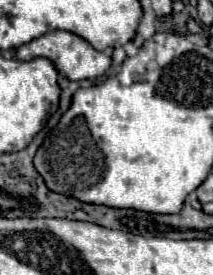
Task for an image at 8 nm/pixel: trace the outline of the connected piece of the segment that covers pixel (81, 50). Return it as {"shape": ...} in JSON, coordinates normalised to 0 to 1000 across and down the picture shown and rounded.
{"shape":[[[235,113],[235,120],[197,127],[197,135],[160,142],[160,149],[122,156],[122,164],[103,164],[75,185],[75,207],[94,222],[141,222],[141,215],[169,215],[169,207],[216,207],[216,215],[235,215],[263,236],[272,265],[300,273],[300,280],[319,280],[329,295],[460,287],[460,280],[479,280],[507,258],[507,244],[526,229],[526,215],[498,193],[451,185],[413,149],[394,149],[385,135],[338,127],[319,113]]]}

